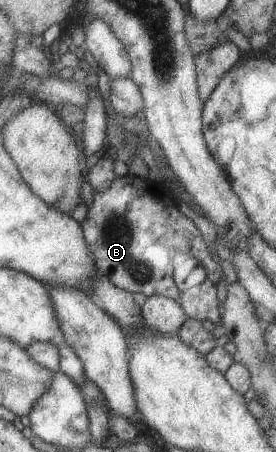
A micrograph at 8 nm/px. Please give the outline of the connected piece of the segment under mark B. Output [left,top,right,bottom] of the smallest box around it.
[80,174,223,326]

